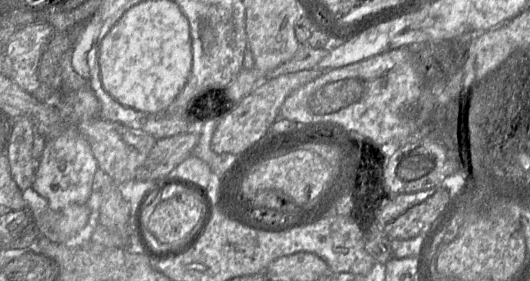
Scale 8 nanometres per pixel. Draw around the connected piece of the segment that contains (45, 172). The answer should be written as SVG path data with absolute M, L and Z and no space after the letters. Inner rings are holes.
M68 129L61 135L48 138L32 187L48 201L49 208L57 211L72 204L87 203L96 189L99 167L87 140L76 129Z

